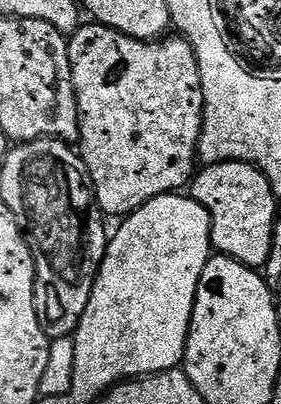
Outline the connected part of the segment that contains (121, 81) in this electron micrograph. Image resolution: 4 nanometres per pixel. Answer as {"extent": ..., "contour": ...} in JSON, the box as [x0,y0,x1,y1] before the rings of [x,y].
{"extent":[67,22,203,218],"contour":[[[83,22],[80,23],[77,31],[70,33],[67,49],[69,50],[71,81],[75,83],[75,97],[79,107],[79,138],[77,144],[81,149],[87,174],[91,178],[91,186],[95,190],[95,201],[99,203],[100,210],[108,217],[126,218],[141,206],[145,206],[145,202],[149,202],[153,198],[174,193],[176,190],[186,189],[197,171],[199,139],[203,133],[203,87],[201,86],[201,74],[195,57],[195,47],[179,34],[167,34],[157,40],[138,40],[132,36],[121,34],[104,24]]]}

